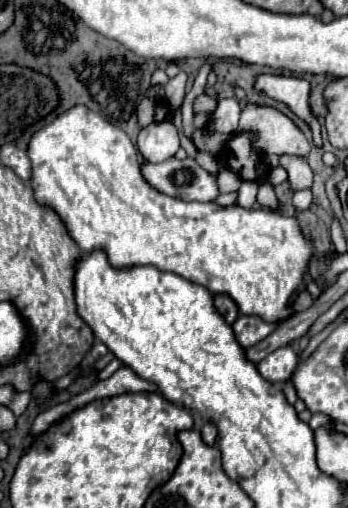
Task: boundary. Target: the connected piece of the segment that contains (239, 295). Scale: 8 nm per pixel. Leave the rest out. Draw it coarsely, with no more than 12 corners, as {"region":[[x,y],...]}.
{"region":[[85,105],[43,123],[35,201],[79,249],[291,315],[311,241],[269,209],[149,187]]}

